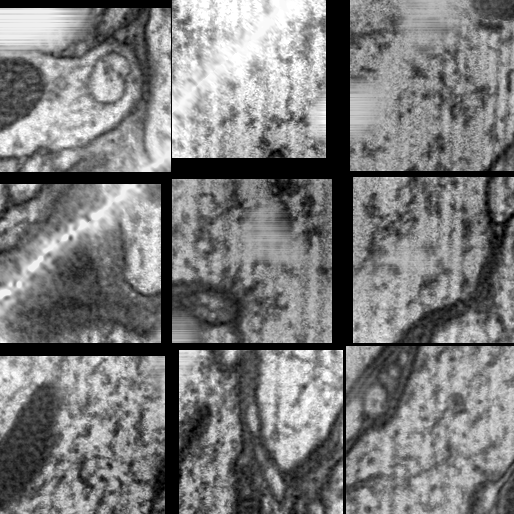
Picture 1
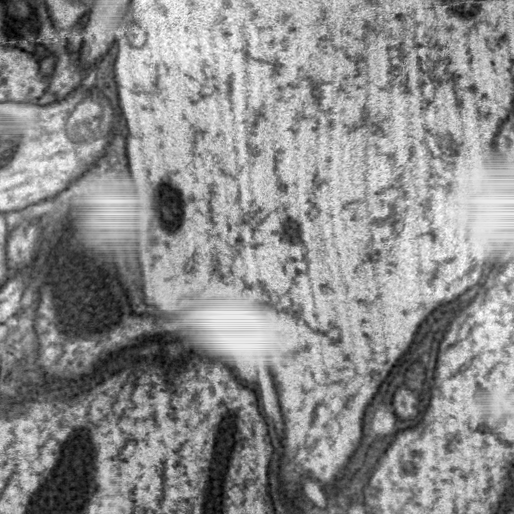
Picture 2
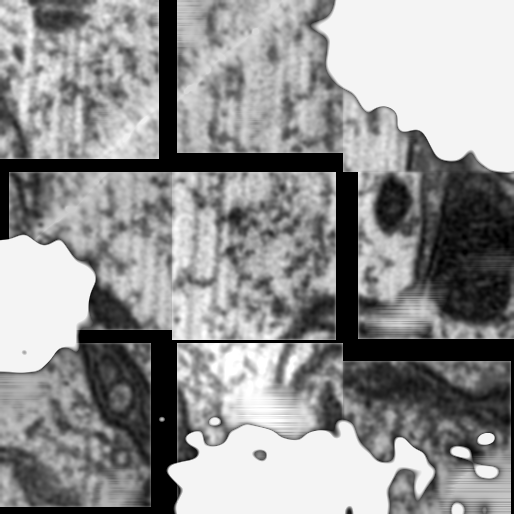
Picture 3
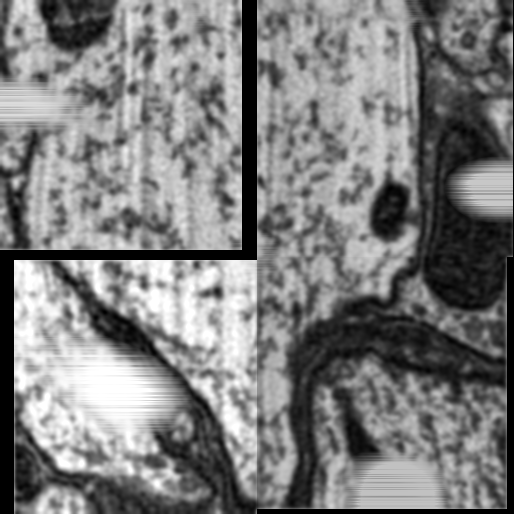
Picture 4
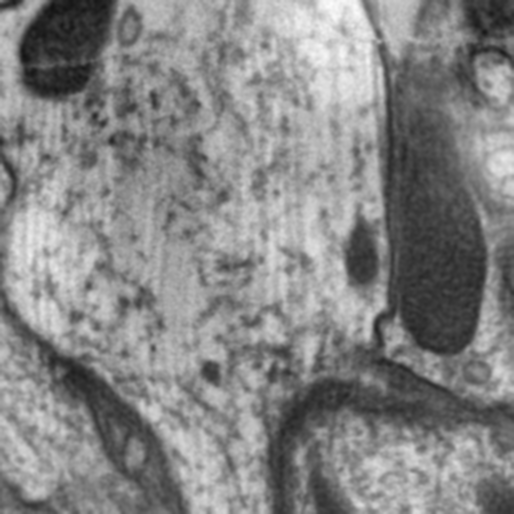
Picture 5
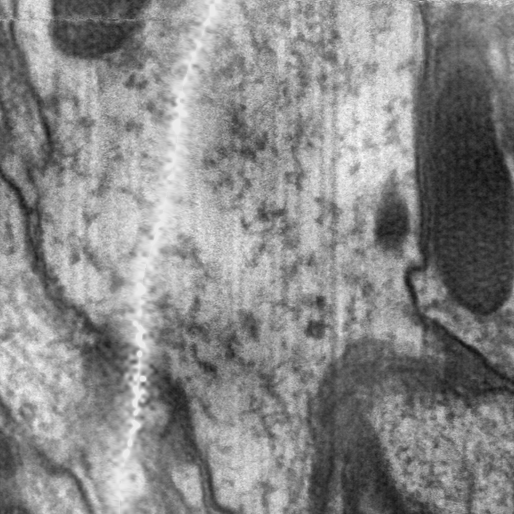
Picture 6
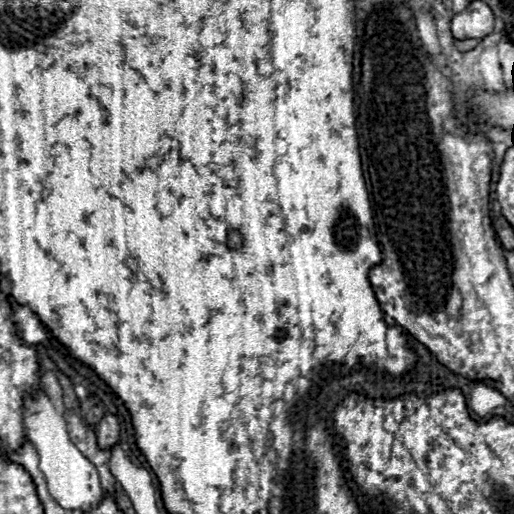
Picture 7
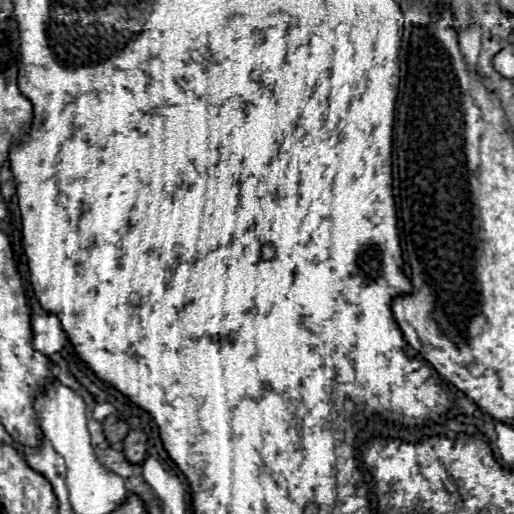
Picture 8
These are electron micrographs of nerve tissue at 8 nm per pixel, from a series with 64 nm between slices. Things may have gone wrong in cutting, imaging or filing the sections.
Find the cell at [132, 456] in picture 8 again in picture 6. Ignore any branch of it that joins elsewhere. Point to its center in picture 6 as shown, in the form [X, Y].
[157, 412]

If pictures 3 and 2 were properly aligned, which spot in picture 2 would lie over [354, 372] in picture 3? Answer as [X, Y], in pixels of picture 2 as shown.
[189, 362]

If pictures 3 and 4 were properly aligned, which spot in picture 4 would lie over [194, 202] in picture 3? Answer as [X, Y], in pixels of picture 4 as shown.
[199, 196]

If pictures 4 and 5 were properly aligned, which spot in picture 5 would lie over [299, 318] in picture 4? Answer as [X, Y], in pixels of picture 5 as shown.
[278, 361]

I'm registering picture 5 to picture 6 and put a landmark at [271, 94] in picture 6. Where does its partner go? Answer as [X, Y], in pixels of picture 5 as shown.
[231, 140]

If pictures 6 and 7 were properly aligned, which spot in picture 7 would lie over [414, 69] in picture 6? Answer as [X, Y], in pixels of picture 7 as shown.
[349, 57]

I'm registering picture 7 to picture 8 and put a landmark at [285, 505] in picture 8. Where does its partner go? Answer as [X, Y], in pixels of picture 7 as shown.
[254, 477]

